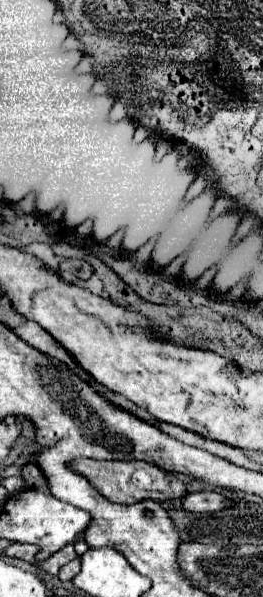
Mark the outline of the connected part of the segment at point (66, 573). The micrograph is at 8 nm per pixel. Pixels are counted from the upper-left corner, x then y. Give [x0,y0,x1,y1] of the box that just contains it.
[59,559,81,581]

